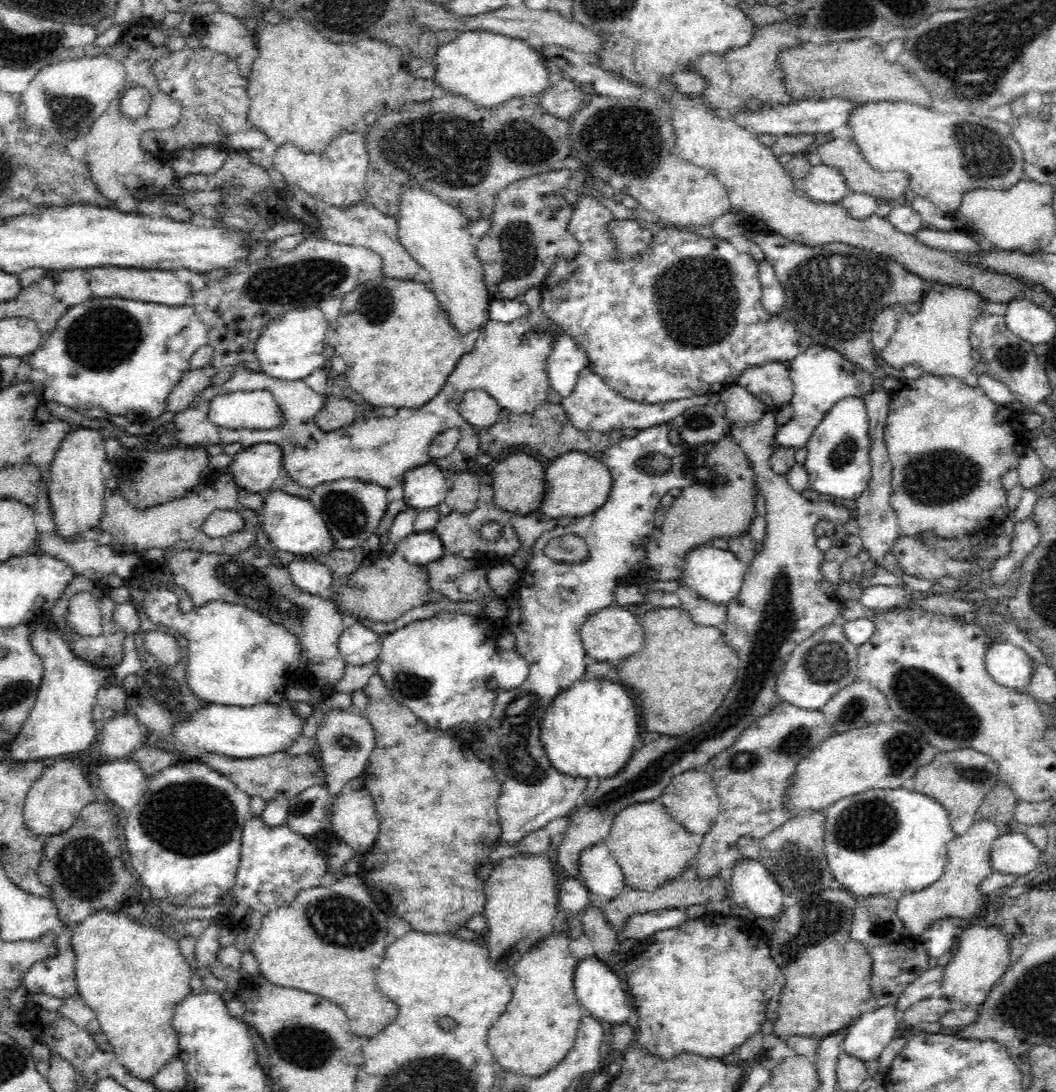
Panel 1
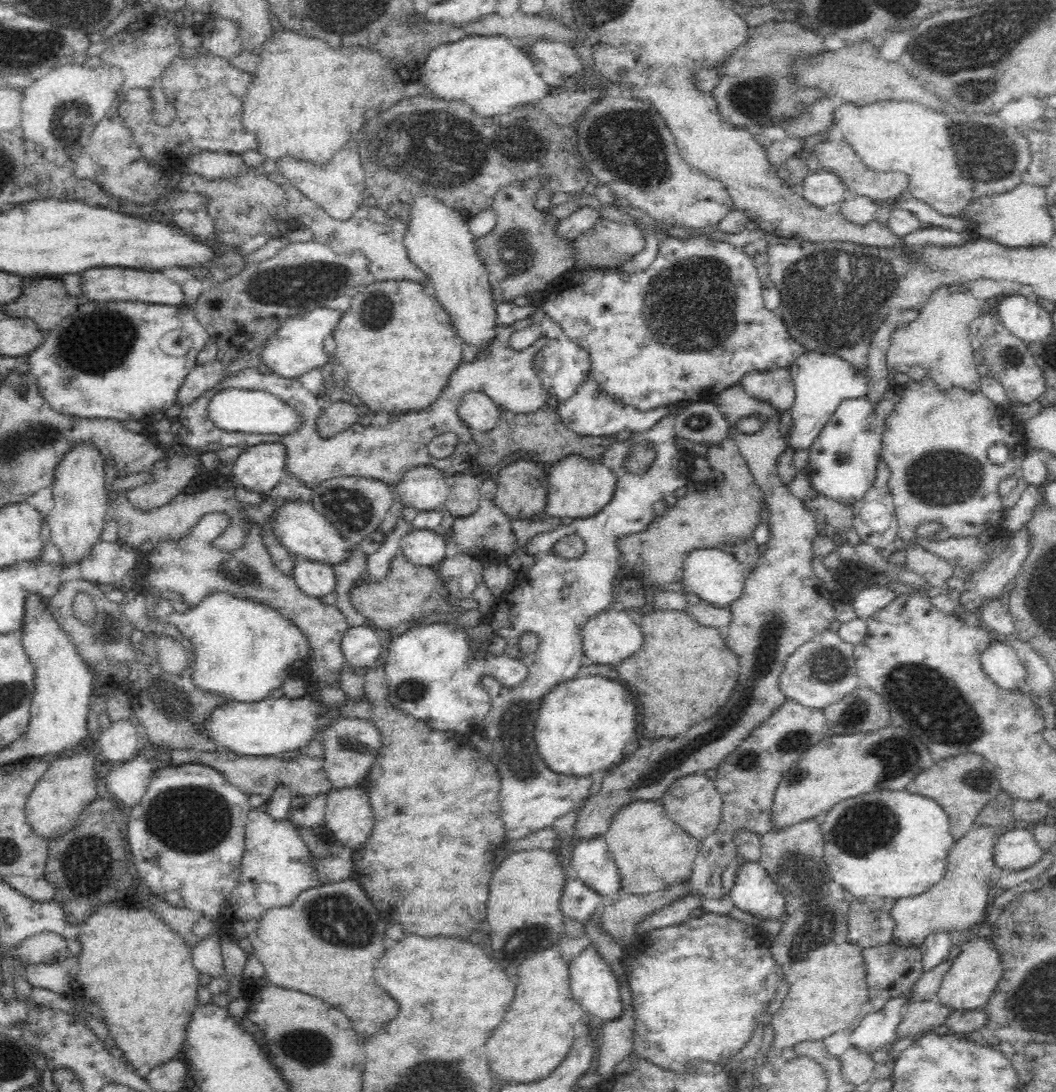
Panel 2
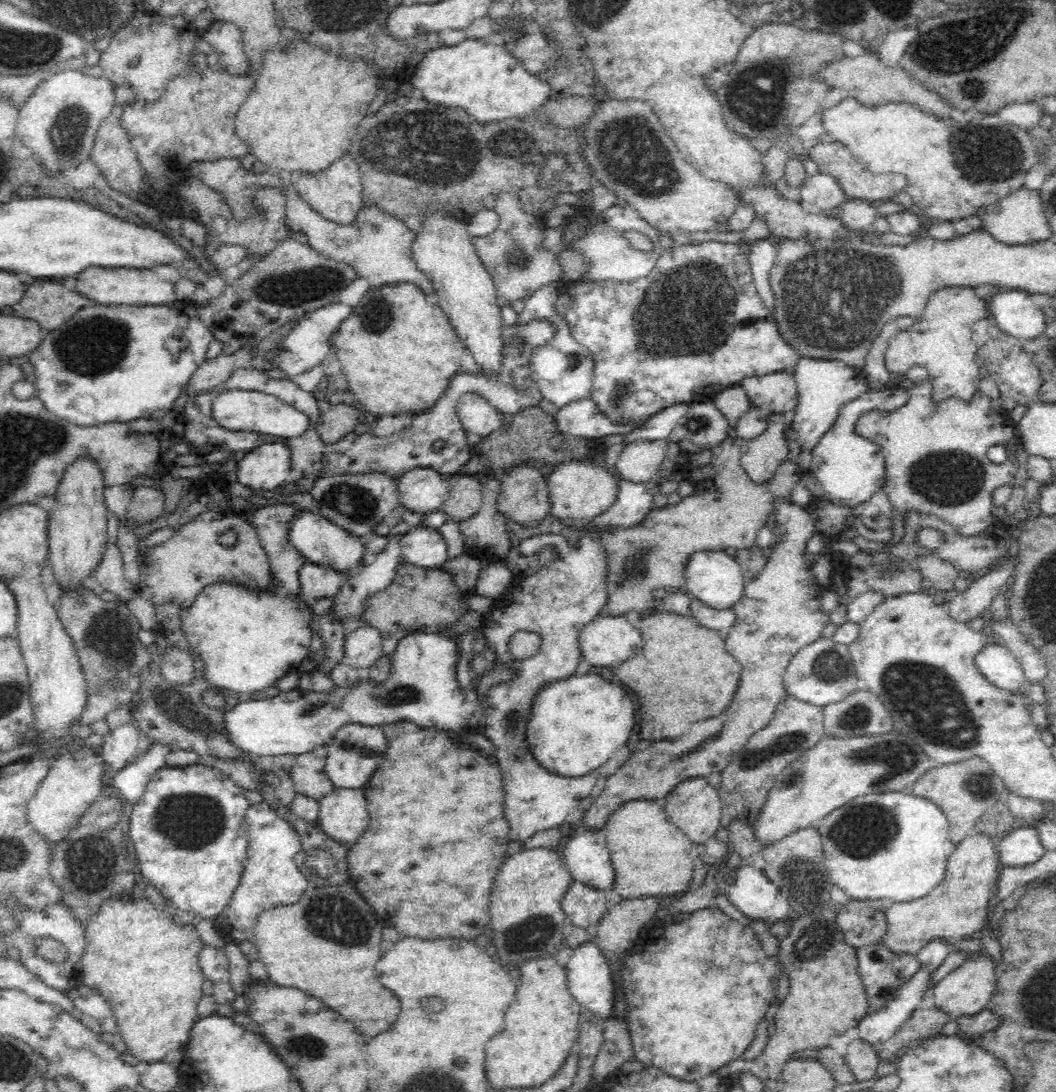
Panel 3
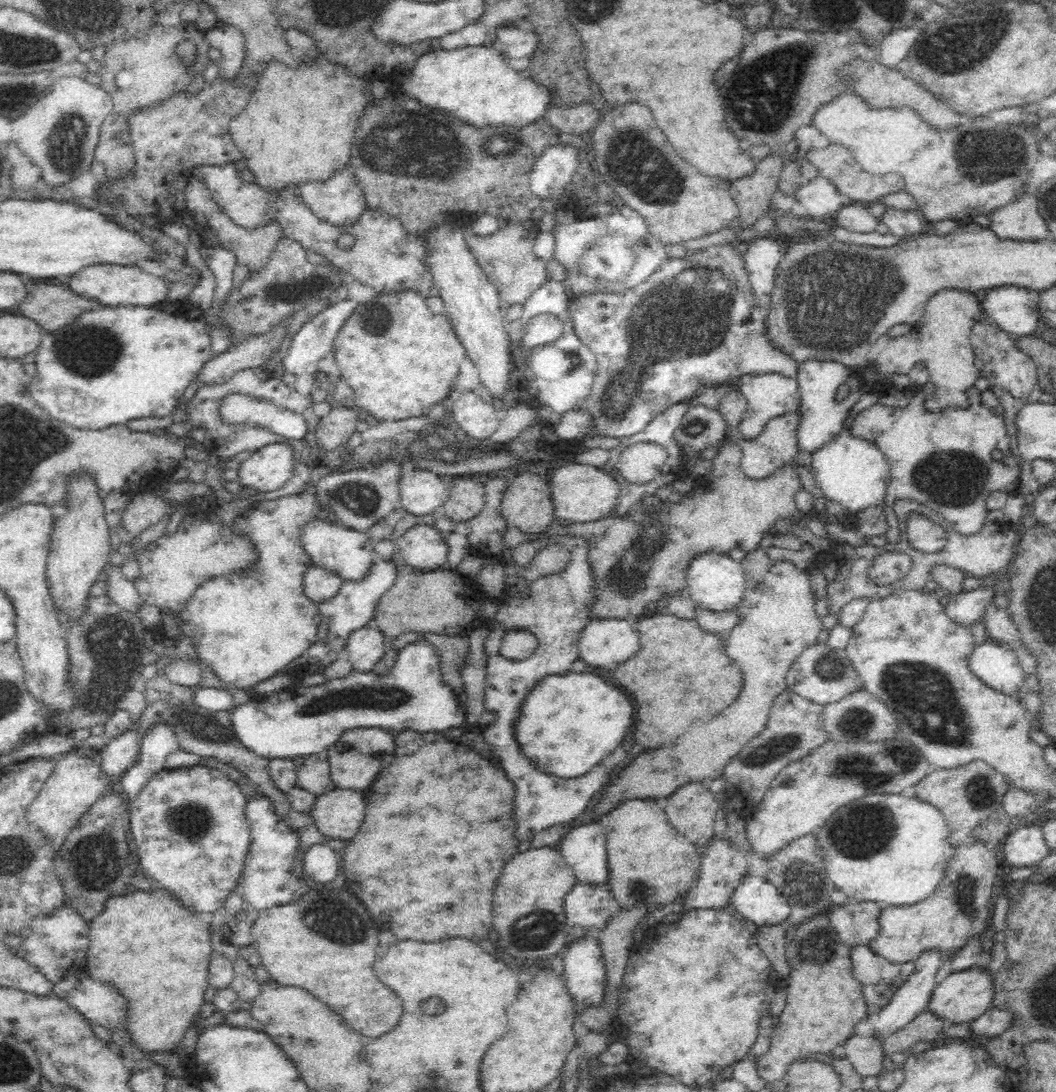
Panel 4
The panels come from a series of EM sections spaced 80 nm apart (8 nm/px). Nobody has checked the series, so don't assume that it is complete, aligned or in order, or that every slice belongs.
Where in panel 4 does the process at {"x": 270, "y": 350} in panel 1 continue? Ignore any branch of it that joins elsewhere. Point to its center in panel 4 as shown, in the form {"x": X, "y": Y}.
{"x": 317, "y": 338}

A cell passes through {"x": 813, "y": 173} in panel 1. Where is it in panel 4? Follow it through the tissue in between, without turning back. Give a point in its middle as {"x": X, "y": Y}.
{"x": 819, "y": 197}

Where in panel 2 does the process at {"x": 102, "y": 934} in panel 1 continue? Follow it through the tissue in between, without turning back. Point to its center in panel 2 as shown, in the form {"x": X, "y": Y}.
{"x": 134, "y": 967}

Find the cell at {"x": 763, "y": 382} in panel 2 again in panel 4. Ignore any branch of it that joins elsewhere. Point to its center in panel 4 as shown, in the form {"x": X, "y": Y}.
{"x": 768, "y": 396}

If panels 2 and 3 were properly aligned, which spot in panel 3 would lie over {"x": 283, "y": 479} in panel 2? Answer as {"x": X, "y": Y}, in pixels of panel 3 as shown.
{"x": 283, "y": 479}

